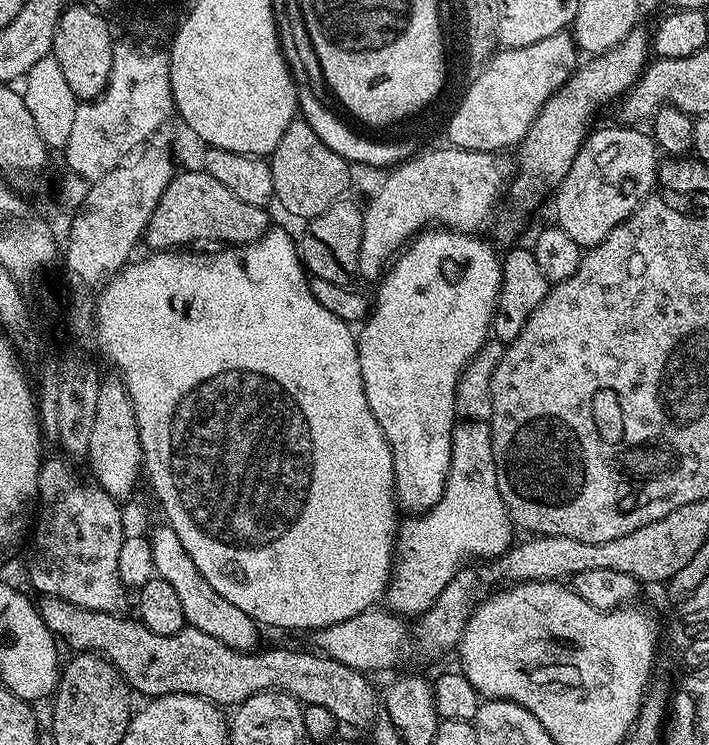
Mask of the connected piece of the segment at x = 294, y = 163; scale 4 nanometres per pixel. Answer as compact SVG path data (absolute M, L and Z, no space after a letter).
M302 118L292 120L290 126L286 126L286 134L278 138L278 146L270 153L270 163L274 178L272 195L275 203L280 203L290 215L297 216L300 222L307 222L322 214L322 210L326 210L335 200L341 199L347 193L344 191L348 188L348 161L334 154L334 150L330 150L330 146L326 146L326 142L322 142L322 138L318 138L318 134L314 134L314 130L310 130L310 126Z

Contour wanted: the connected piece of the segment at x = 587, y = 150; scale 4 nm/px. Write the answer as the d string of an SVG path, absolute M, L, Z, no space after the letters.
M624 126L628 128L600 128L589 131L588 137L582 142L574 162L570 162L570 170L566 170L566 178L554 189L556 196L555 223L574 242L578 242L581 249L587 250L595 246L614 226L618 226L641 204L643 200L653 195L652 187L658 184L658 149L656 141L647 131L639 132L639 127Z

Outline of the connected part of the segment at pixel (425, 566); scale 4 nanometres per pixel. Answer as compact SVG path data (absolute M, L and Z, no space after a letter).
M461 419L452 429L452 457L442 498L425 512L399 525L392 561L392 576L386 593L387 611L416 618L446 590L446 586L471 556L495 558L514 543L514 525L508 517L502 494L498 494L498 474L492 453L492 430L483 420Z

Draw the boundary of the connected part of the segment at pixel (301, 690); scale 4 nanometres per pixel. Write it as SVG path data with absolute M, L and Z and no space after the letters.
M41 595L39 599L38 607L42 622L46 622L52 635L65 649L72 648L73 653L96 652L99 656L105 656L120 671L133 693L140 695L141 692L144 698L166 694L194 694L206 698L217 706L225 706L224 704L235 706L259 692L278 690L292 695L304 706L313 704L330 710L341 725L349 724L352 728L367 729L376 717L378 688L376 692L375 686L368 681L371 679L365 673L315 651L299 652L296 648L268 648L259 656L259 651L256 650L250 652L234 650L218 642L218 638L210 638L210 634L191 626L178 630L178 634L154 634L154 630L150 630L136 618L126 620L126 616L122 614L86 610L57 596Z

